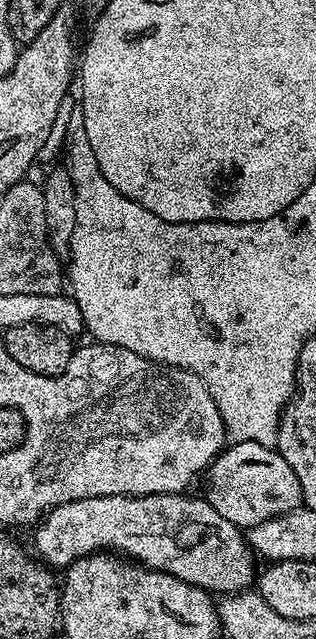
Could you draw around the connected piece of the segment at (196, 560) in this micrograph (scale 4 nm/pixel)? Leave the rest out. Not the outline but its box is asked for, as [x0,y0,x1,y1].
[36,493,257,596]

